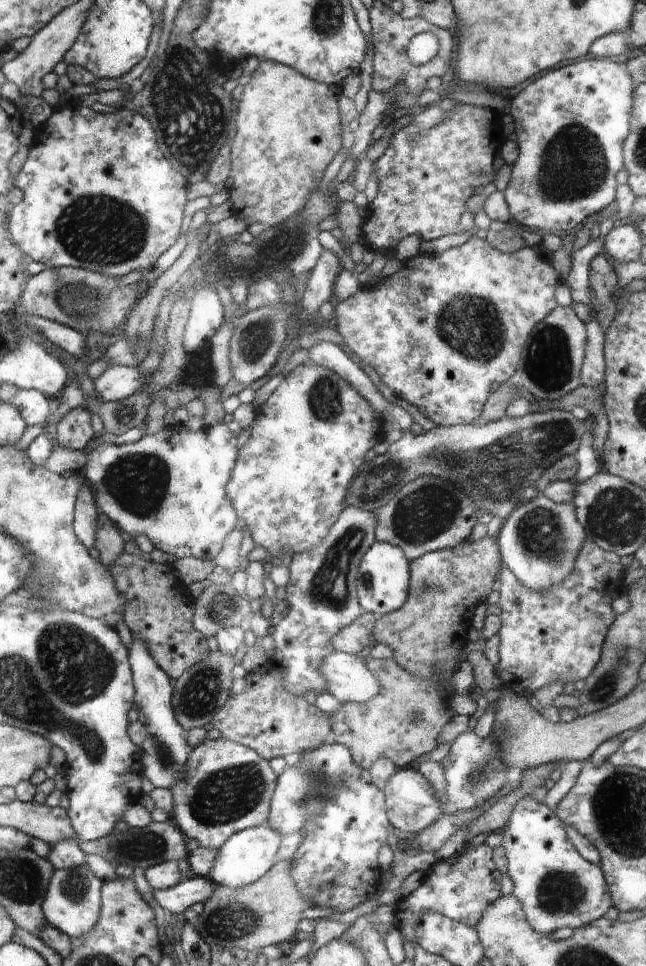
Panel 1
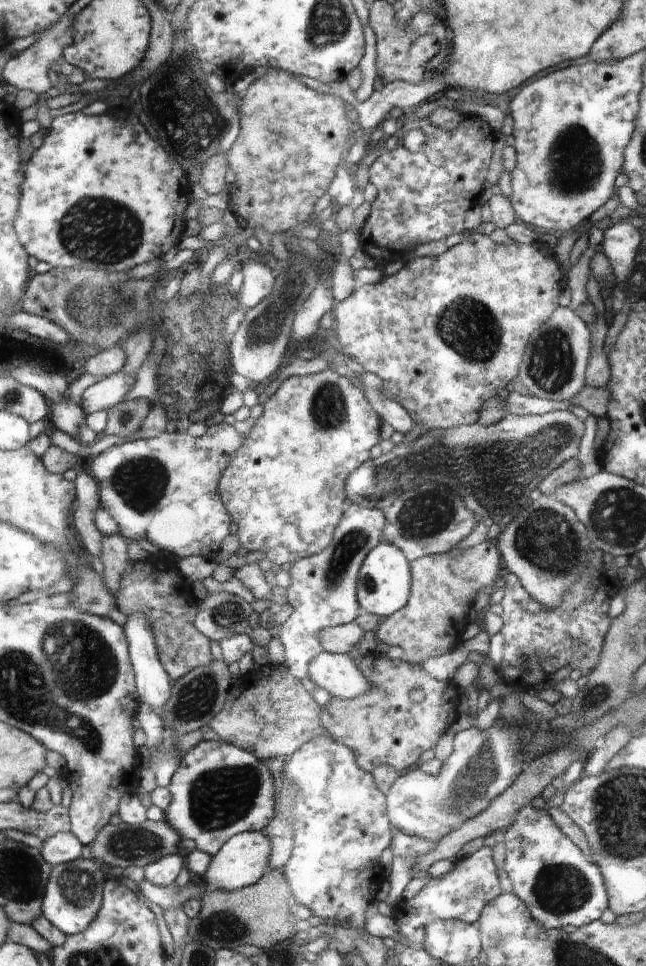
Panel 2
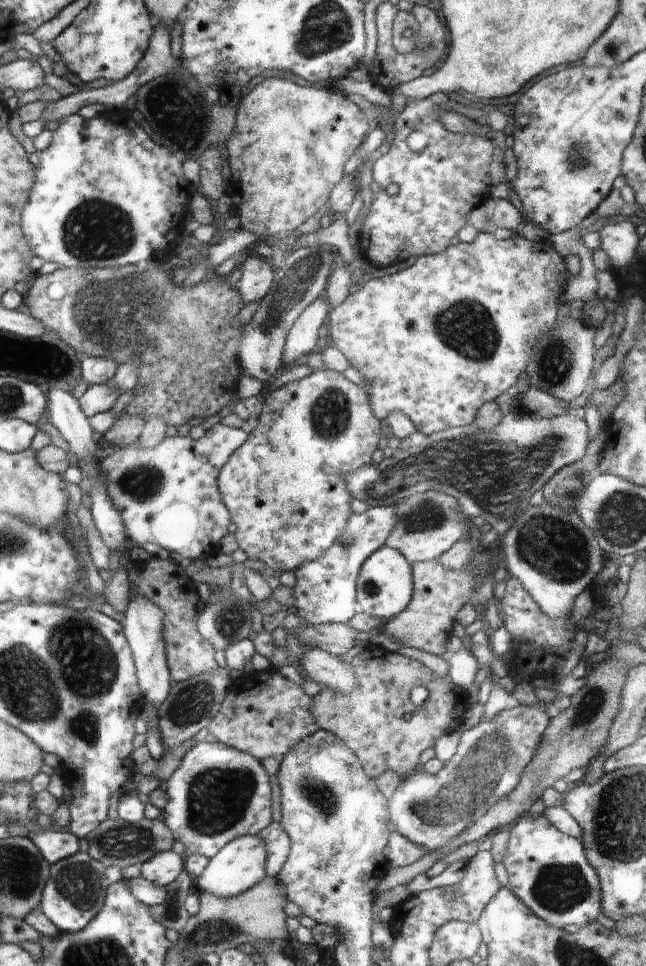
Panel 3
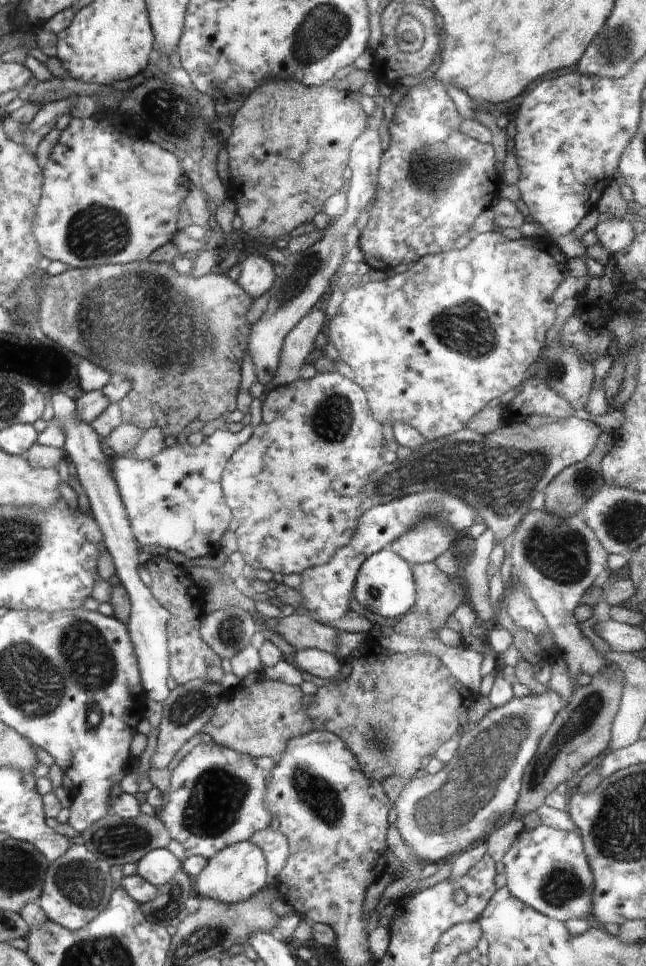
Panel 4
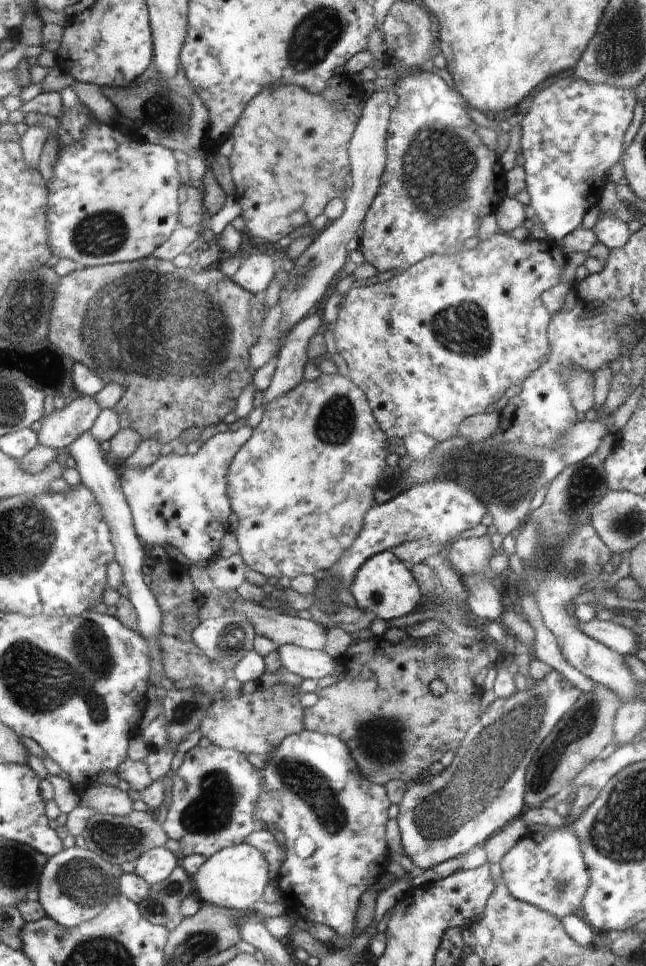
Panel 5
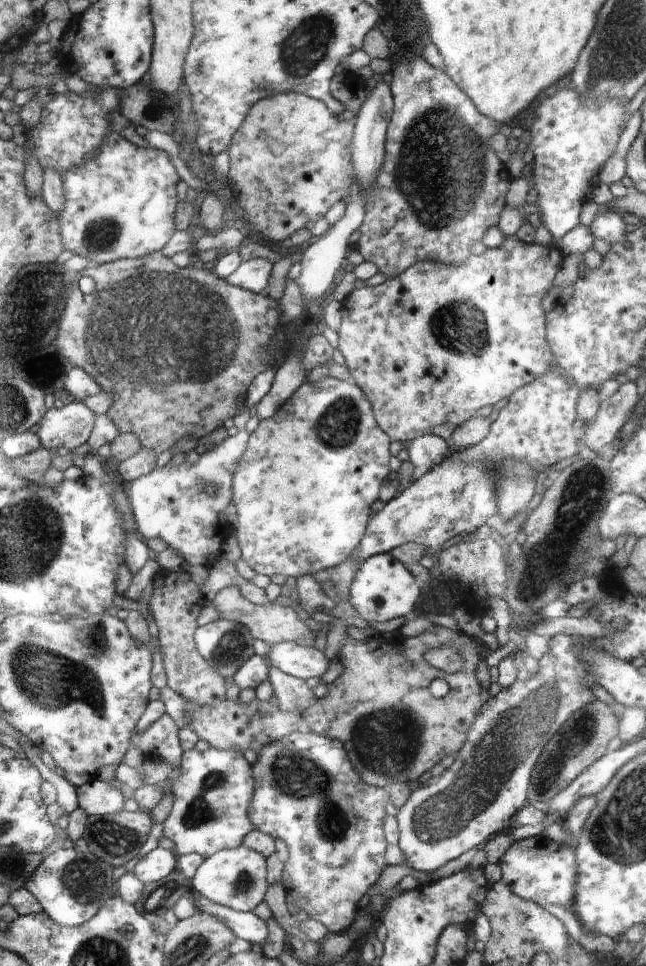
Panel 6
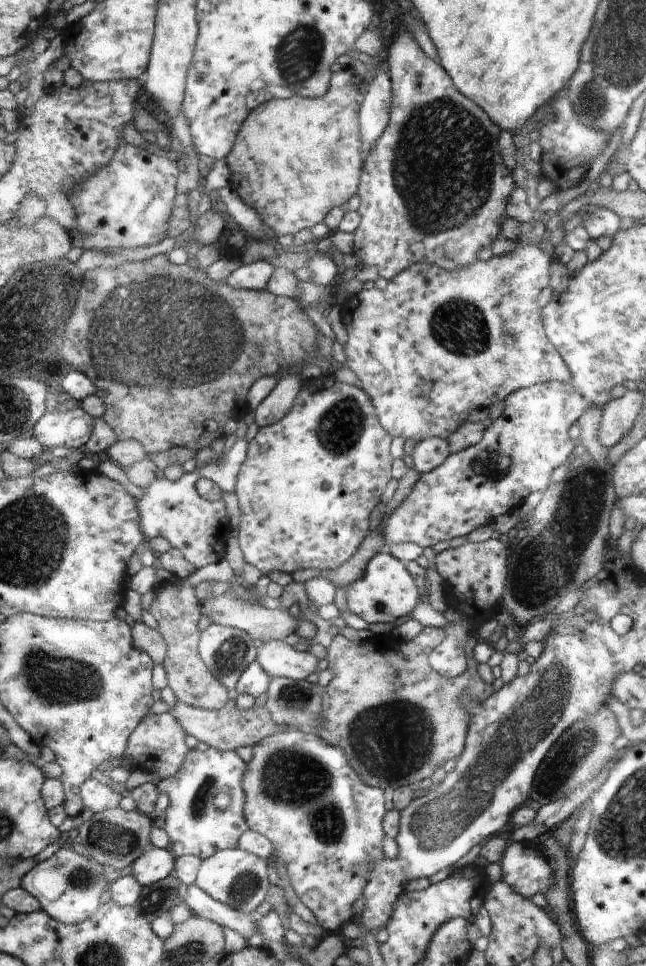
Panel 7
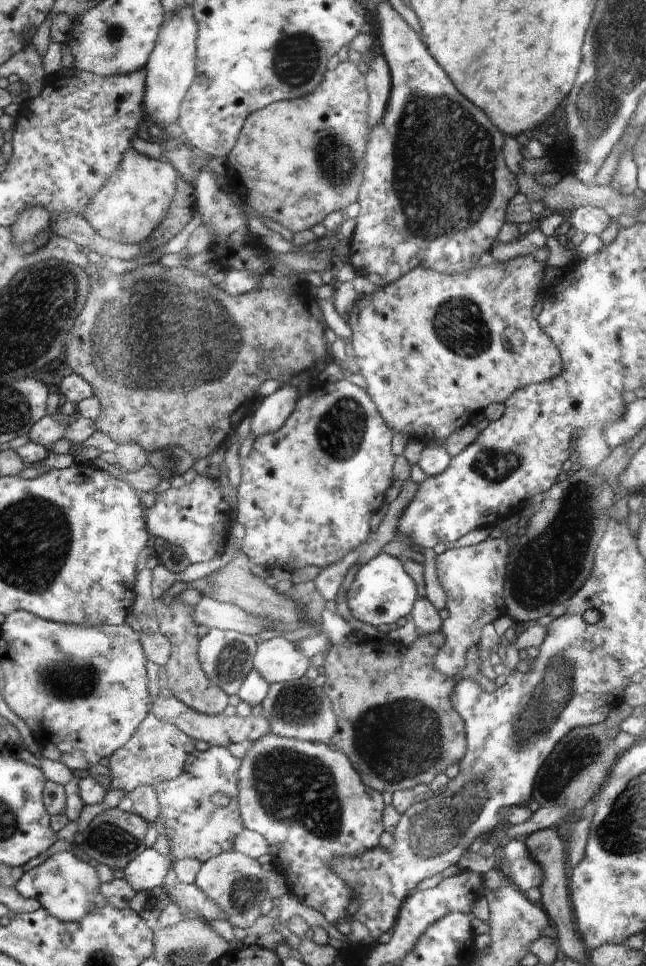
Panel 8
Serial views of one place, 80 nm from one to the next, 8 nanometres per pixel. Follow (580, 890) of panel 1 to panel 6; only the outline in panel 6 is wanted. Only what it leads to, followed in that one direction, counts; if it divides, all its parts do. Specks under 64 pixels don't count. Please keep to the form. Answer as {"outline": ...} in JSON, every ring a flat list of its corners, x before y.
{"outline":[[546,836,514,841,498,864,502,870,501,881,506,886,509,886,510,890,522,900,535,903,544,900,544,902,555,904,559,907,572,908,575,896,577,895,577,860,572,843,558,844]]}

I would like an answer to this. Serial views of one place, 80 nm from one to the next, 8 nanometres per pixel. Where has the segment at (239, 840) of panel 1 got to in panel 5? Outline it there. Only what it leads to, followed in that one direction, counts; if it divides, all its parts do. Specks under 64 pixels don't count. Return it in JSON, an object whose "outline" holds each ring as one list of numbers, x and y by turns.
{"outline":[[240,843,215,852,191,876,194,894,204,904,252,912,253,906,263,898,268,884,269,864,262,853,248,843]]}

